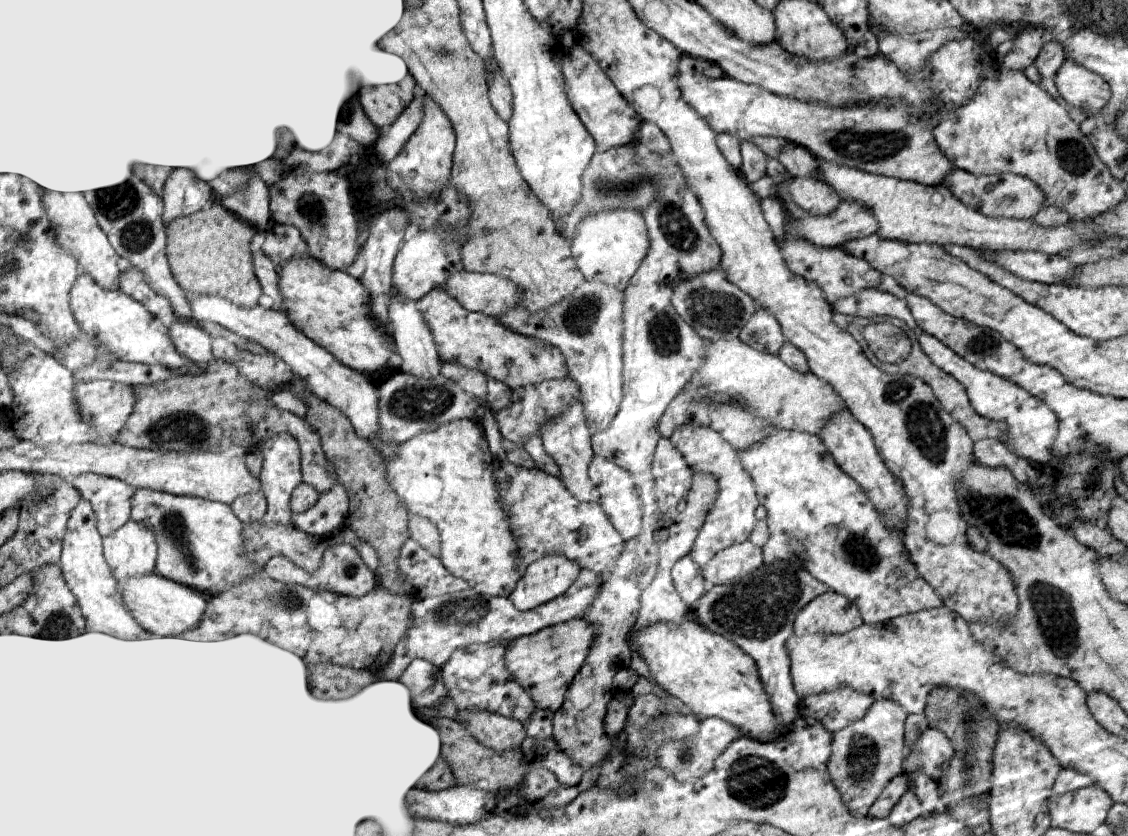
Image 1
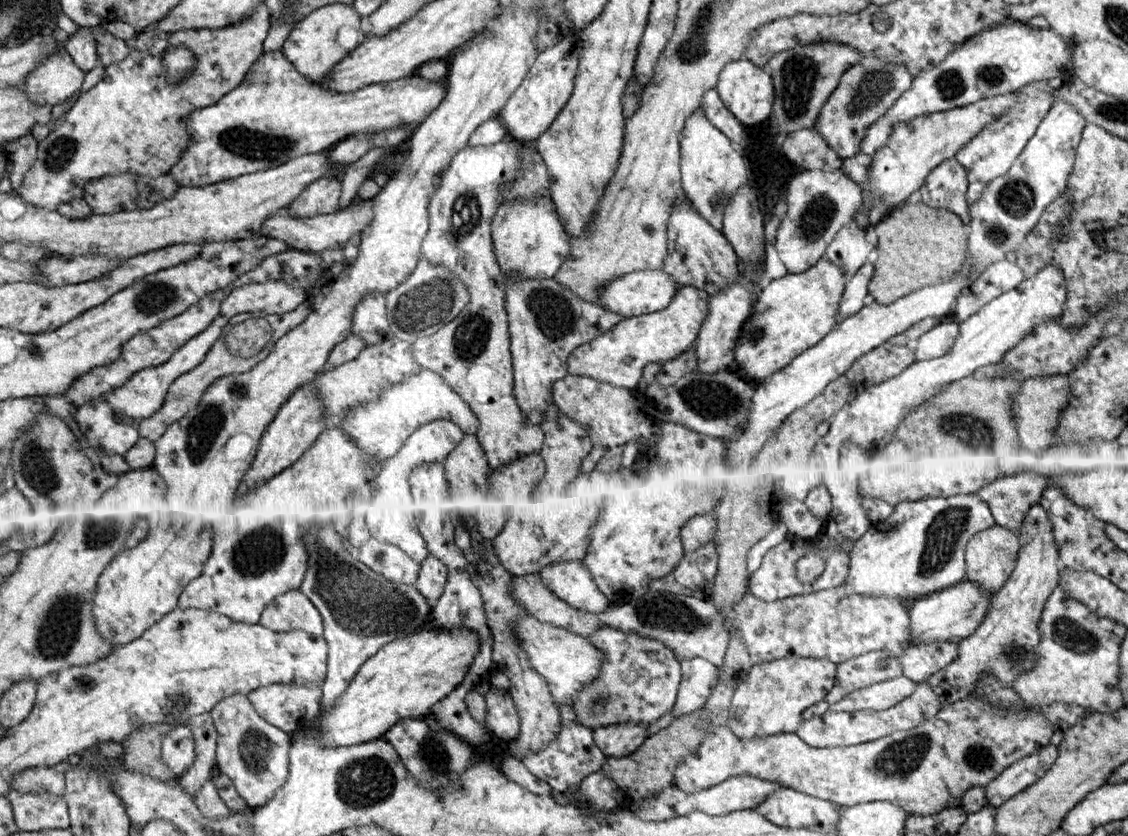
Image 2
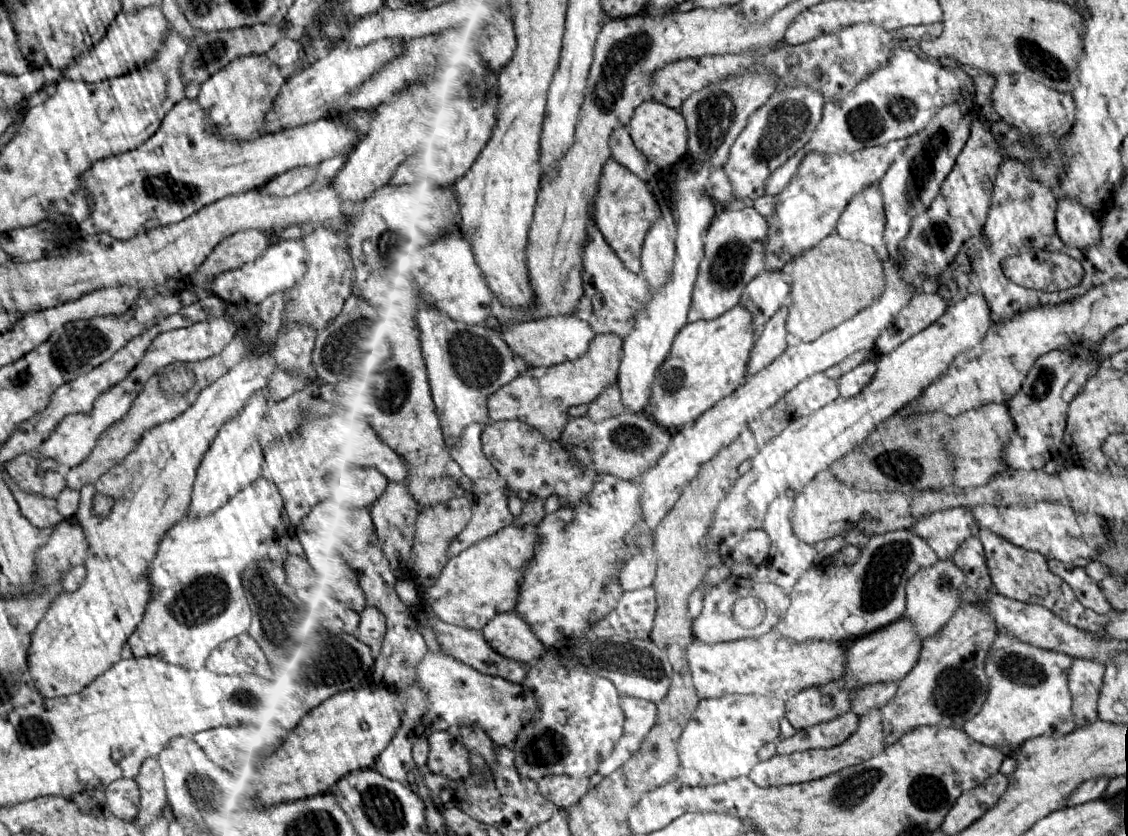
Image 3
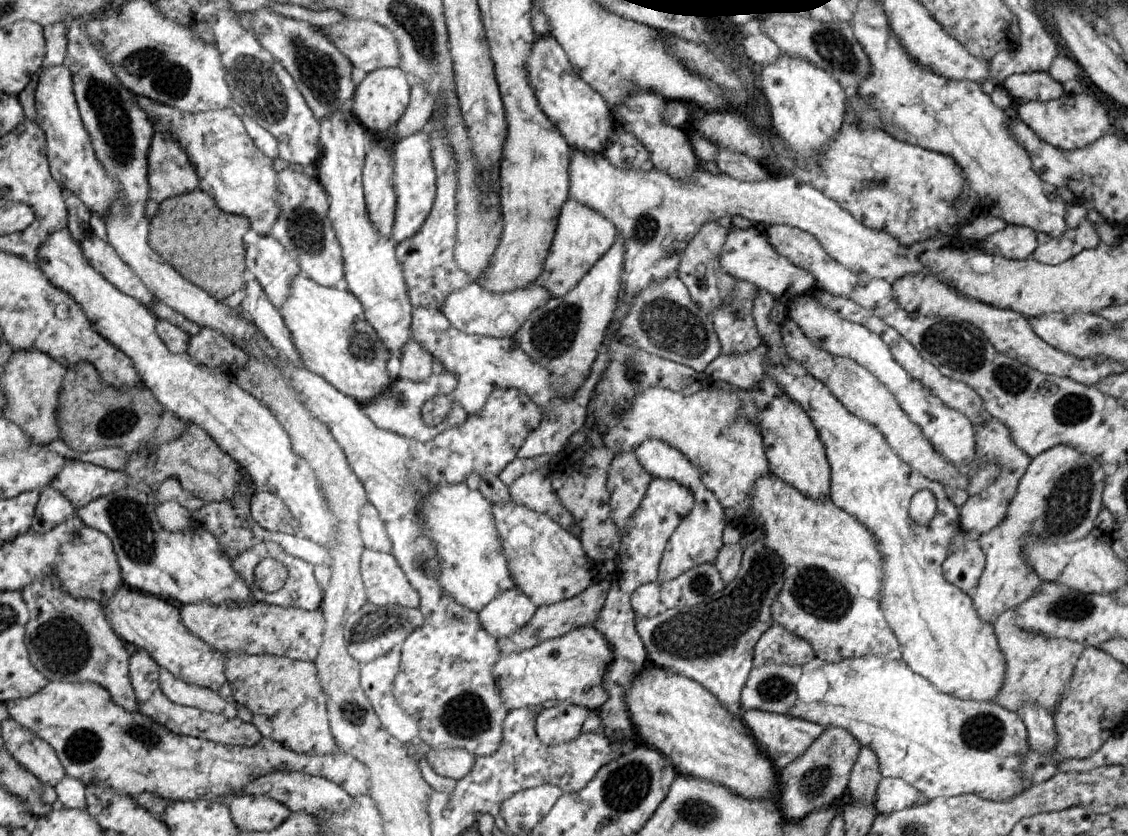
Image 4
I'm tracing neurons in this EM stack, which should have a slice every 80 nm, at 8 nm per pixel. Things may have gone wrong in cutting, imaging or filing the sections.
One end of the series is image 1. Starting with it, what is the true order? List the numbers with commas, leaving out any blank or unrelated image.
1, 2, 3, 4

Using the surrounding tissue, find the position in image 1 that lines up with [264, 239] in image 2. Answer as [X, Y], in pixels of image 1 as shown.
[869, 239]

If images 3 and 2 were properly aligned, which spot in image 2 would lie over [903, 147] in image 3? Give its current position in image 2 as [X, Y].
[987, 112]

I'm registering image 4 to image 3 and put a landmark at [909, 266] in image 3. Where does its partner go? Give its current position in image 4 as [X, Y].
[123, 220]

